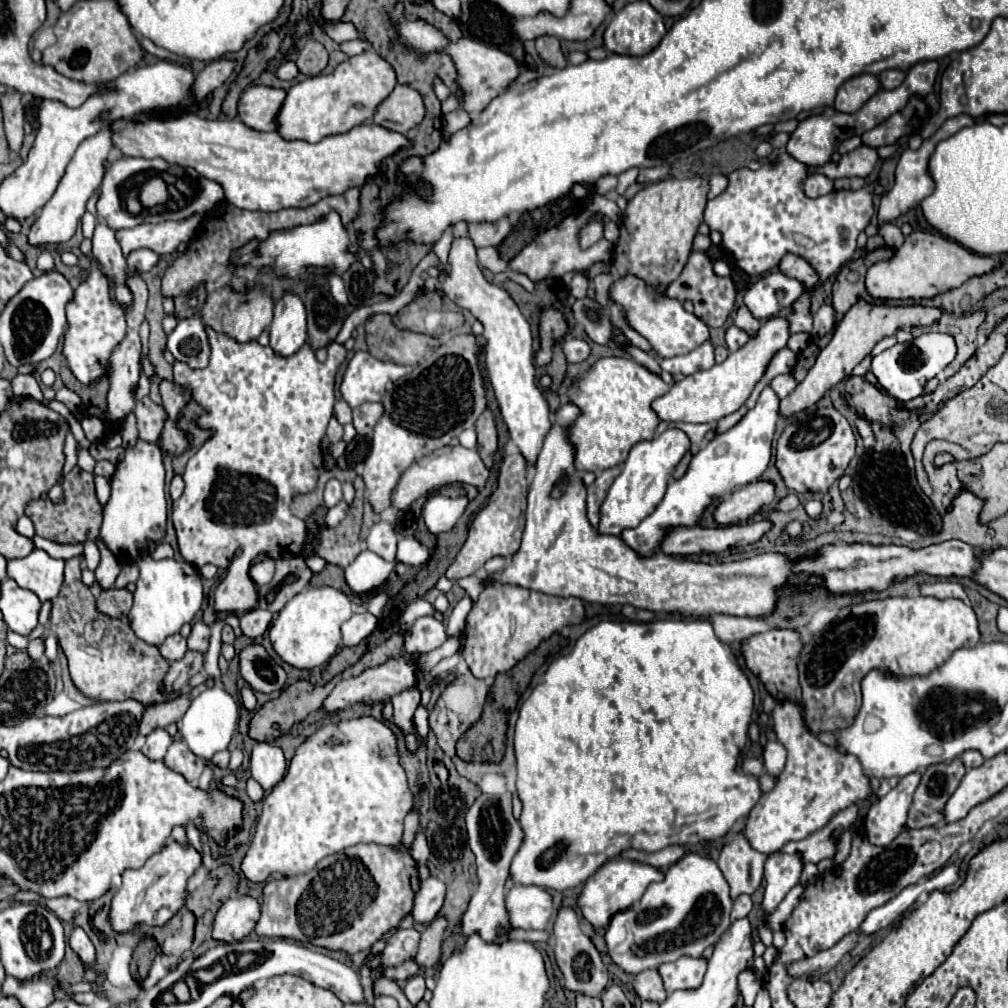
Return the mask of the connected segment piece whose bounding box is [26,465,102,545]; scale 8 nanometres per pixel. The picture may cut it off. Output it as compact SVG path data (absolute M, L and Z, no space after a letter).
M78 465L64 477L64 503L54 505L46 497L44 499L32 499L26 507L26 515L32 519L34 529L40 537L46 537L54 543L70 545L70 543L84 543L86 539L96 539L98 529L102 523L102 505L96 499L94 493L94 475L82 471Z

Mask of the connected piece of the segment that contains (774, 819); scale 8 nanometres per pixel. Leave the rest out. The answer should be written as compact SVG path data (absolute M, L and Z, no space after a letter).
M796 701L778 703L772 711L772 725L778 741L788 749L784 771L776 777L772 791L764 793L758 805L748 815L744 835L748 843L760 853L774 853L788 841L800 841L822 829L838 811L860 805L872 793L870 777L860 767L854 755L834 751L822 745L804 725L802 707Z

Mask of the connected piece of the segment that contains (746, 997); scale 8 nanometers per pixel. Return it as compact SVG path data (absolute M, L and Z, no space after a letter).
M744 971L744 973L738 977L738 983L740 983L740 991L742 991L742 1001L744 1001L744 1005L752 1007L752 1005L754 1005L754 999L756 999L756 993L762 989L762 983L756 981L756 977L754 977L752 971Z

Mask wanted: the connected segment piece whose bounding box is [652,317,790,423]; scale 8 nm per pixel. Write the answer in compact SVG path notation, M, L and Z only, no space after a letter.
M786 317L768 319L760 327L758 335L752 337L742 349L730 353L724 363L714 365L706 371L696 371L696 373L684 377L682 381L674 383L666 395L658 397L652 403L654 413L658 415L660 421L666 421L666 423L680 423L680 421L710 423L710 421L718 421L718 419L734 413L736 409L740 409L744 405L744 401L752 393L754 385L764 375L764 369L770 363L772 355L778 349L786 347L788 337L790 337L790 333L788 333Z

